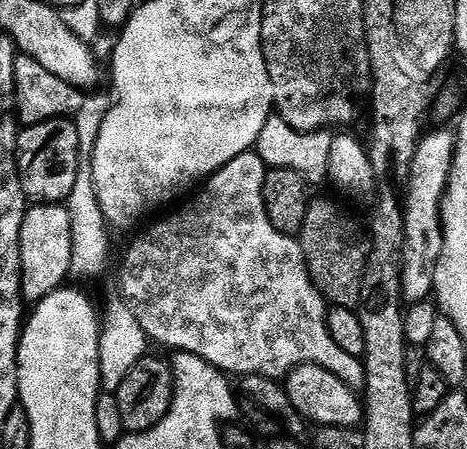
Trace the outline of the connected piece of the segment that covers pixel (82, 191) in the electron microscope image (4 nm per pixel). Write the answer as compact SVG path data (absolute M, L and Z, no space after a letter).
M100 92L92 93L85 99L83 106L73 117L74 124L79 133L79 149L82 151L79 174L76 175L75 189L67 201L67 207L71 214L72 222L72 270L70 275L76 279L87 280L101 275L108 262L111 252L111 235L102 207L98 202L98 196L94 186L94 166L92 162L93 148L98 141L99 132L103 126L103 119L106 118L112 108L112 99Z

